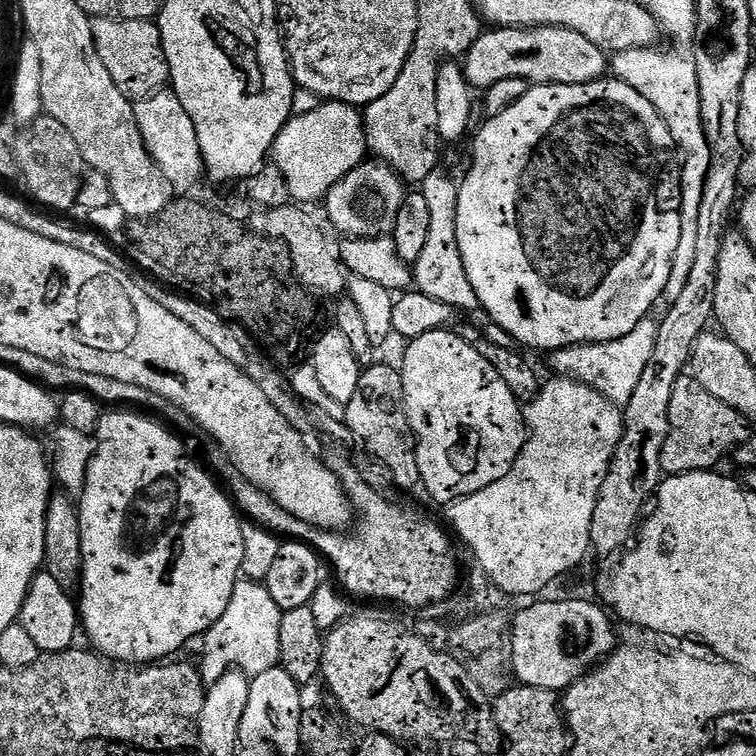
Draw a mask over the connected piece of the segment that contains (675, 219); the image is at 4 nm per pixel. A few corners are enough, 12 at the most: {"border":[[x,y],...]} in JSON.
{"border":[[626,82],[538,84],[471,137],[458,250],[551,354],[630,334],[681,237]]}

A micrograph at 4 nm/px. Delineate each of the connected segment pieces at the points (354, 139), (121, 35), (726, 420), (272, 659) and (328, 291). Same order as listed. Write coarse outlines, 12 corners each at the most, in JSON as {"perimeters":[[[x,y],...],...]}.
{"perimeters":[[[361,109],[293,116],[270,153],[304,206],[368,155]],[[95,18],[98,58],[127,100],[169,87],[159,23]],[[691,374],[670,394],[661,473],[715,469],[749,421]],[[237,580],[202,640],[205,685],[280,663],[282,612],[270,590]],[[307,207],[254,212],[251,231],[288,249],[309,293],[345,295],[341,251]]]}

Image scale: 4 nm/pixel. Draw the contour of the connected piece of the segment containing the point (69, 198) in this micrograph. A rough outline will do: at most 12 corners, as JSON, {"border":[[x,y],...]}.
{"border":[[54,114],[18,133],[17,173],[41,207],[77,207],[86,165]]}

